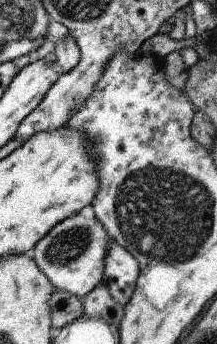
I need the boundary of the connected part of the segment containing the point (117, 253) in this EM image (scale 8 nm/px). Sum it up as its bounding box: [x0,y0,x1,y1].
[102,237,138,306]

